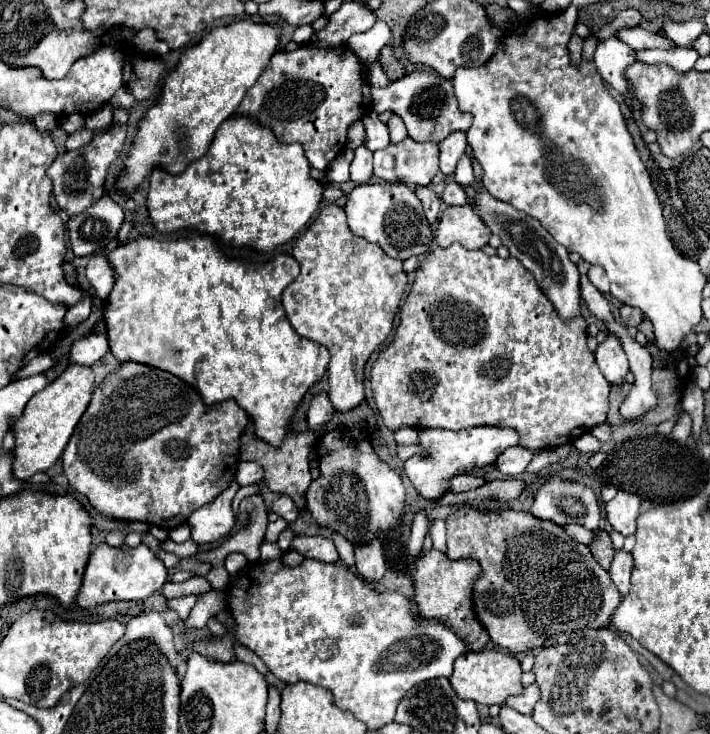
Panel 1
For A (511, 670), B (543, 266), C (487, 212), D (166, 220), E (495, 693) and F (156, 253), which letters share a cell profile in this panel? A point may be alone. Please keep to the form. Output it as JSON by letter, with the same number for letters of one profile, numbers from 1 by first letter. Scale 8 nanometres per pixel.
{"A":1,"B":2,"C":2,"D":3,"E":1,"F":4}

